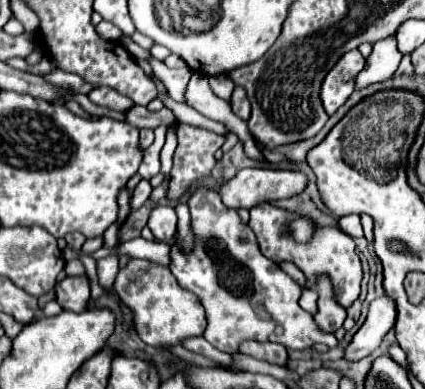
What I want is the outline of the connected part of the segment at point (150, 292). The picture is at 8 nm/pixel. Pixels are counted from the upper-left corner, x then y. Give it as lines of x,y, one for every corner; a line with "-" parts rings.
134,259
128,263
128,267
118,271
114,289
120,299
134,311
136,333
148,345
178,345
182,339
202,335
206,329
206,315
202,303
196,295
178,285
168,267

